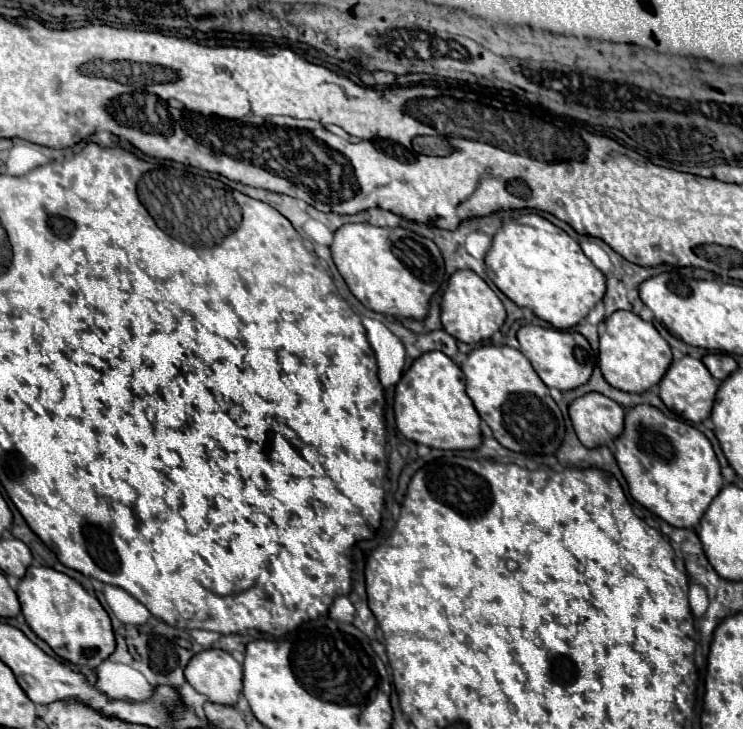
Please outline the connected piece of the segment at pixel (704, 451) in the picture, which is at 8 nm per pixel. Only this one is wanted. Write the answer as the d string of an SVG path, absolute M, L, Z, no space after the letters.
M637 404L625 410L625 426L623 432L613 440L615 444L615 458L617 464L629 484L631 496L655 512L659 518L669 522L671 526L677 528L695 528L699 520L703 518L705 510L709 508L711 500L717 496L717 492L723 486L723 476L721 468L717 462L717 456L713 452L711 442L703 432L699 432L695 426L689 422L683 422L679 418L663 414L659 408L649 406L649 404Z

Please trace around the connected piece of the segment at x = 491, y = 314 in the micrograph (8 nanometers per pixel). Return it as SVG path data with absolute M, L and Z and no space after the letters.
M455 270L447 280L447 288L441 296L441 324L447 334L465 344L477 344L487 340L505 322L505 306L489 284L479 278L473 270Z

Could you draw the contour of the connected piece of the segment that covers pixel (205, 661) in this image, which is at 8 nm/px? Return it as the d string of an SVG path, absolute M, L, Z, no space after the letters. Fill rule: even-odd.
M209 648L197 652L187 668L187 682L215 704L235 706L241 694L243 666L225 650Z

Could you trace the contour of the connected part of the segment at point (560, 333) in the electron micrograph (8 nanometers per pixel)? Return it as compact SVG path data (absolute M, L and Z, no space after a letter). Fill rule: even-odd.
M525 324L517 330L517 340L519 340L519 350L529 358L537 376L549 388L557 388L561 392L585 384L597 362L597 356L591 350L585 336L579 332L573 332L573 330L557 330L551 326Z

